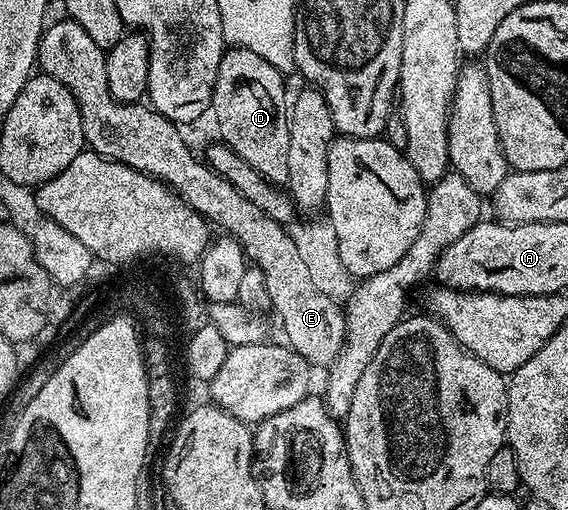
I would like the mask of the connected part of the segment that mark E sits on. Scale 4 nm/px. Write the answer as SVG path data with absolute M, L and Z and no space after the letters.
M62 18L48 25L41 34L41 41L37 47L37 64L44 75L55 78L71 90L71 94L76 98L77 105L81 111L81 121L83 122L83 134L85 135L86 145L92 151L98 152L101 156L109 160L118 160L135 170L145 172L148 176L154 176L162 184L172 188L177 195L183 198L195 211L205 217L212 225L218 224L222 228L221 232L234 237L241 244L246 257L262 271L263 278L266 279L267 293L270 295L272 311L277 312L281 319L281 328L287 336L288 347L294 349L312 367L322 368L331 365L341 352L346 338L346 320L342 305L333 301L327 294L314 283L310 271L303 261L296 245L286 232L286 225L275 222L255 202L243 198L227 178L223 178L214 172L208 164L202 162L195 153L189 149L187 141L181 137L182 129L174 124L172 120L159 114L148 103L138 102L132 104L118 103L114 100L111 90L108 89L107 82L107 62L106 49L95 46L91 42L87 30L79 26L75 21Z

